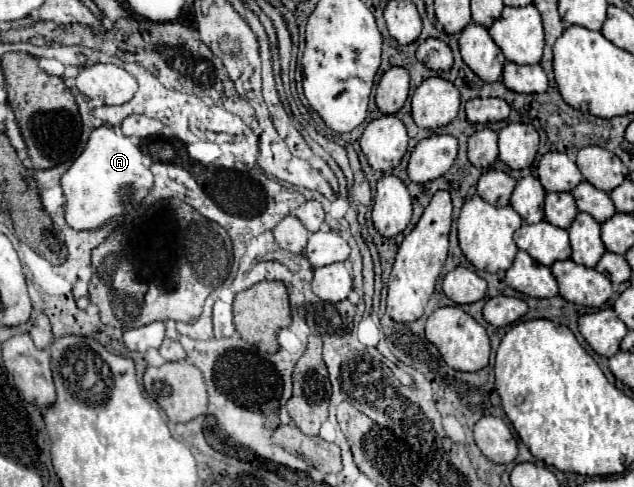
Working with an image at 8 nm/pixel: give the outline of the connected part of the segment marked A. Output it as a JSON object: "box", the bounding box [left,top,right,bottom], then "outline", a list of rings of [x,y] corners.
{"box":[62,126,154,230],"outline":[[[112,126],[96,128],[84,152],[74,160],[70,170],[62,176],[62,190],[66,196],[66,222],[74,230],[100,228],[112,216],[124,216],[136,208],[152,190],[154,176],[142,164],[140,148]]]}

